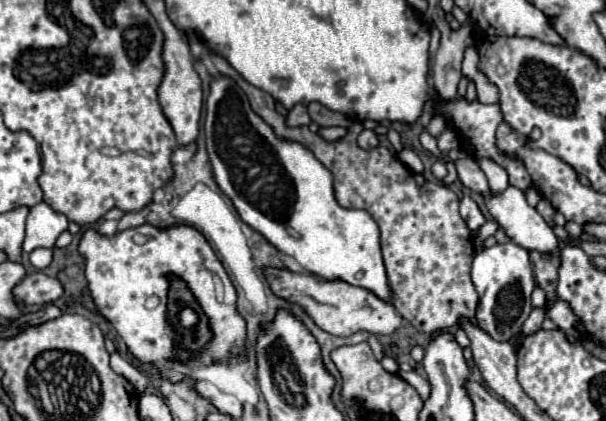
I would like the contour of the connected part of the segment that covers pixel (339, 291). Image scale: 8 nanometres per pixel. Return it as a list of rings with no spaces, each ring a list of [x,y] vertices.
[[[264,269],[266,281],[278,297],[290,299],[306,309],[306,313],[314,319],[314,323],[326,333],[348,337],[356,331],[368,331],[374,335],[390,335],[400,327],[402,317],[396,315],[394,305],[378,299],[370,291],[362,287],[354,287],[342,281],[316,281],[312,275],[298,275],[288,269]]]

